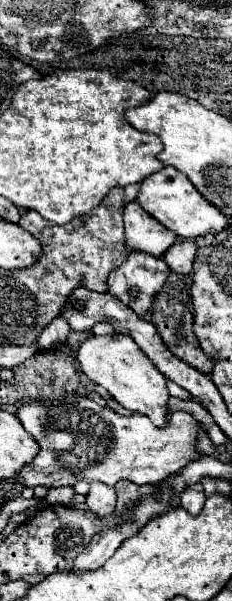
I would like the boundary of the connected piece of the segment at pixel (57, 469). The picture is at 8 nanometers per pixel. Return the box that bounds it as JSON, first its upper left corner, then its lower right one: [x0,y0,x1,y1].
[16,397,200,489]

